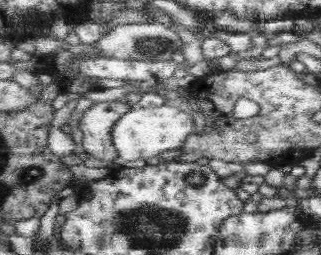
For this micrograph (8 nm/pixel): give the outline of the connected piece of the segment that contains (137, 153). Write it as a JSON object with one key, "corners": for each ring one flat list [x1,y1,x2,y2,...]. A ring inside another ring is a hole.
{"corners":[[164,103,153,108,141,107,125,114,113,130,113,141,118,150,118,157,124,161,137,161,150,159,161,155,165,151,182,148,195,134,195,120,190,112,179,109,174,105]]}

